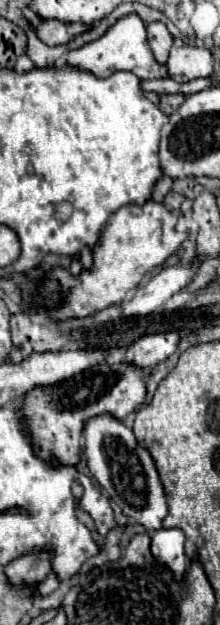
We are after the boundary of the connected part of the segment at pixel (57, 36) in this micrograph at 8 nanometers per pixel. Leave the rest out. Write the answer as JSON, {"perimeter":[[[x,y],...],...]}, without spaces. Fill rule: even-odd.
{"perimeter":[[[55,19],[41,21],[41,25],[37,27],[37,35],[43,43],[47,43],[51,47],[67,45],[73,39],[73,35],[67,31],[67,25],[61,21],[55,21]]]}

